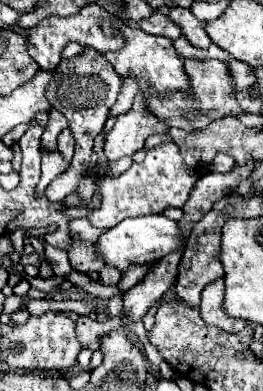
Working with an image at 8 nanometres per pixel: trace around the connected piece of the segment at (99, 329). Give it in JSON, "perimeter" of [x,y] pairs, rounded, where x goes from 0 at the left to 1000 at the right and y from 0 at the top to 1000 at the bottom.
{"perimeter":[[[304,808],[289,818],[289,854],[297,854],[297,875],[312,880],[312,890],[342,890],[342,895],[373,895],[380,885],[380,859],[433,839],[456,834],[456,813],[411,813],[403,824],[365,824],[365,818],[342,818],[335,808]]]}

